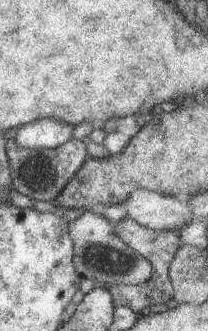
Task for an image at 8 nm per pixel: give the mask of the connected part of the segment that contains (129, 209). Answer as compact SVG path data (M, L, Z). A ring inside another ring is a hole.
M138 189L121 203L126 218L155 231L180 231L190 223L190 205L170 195Z

